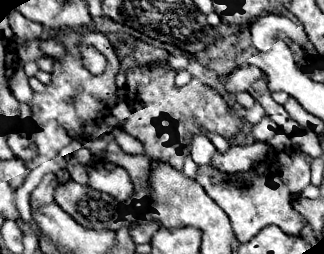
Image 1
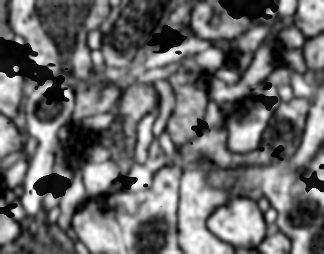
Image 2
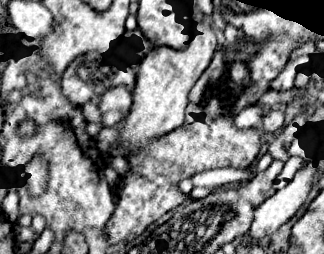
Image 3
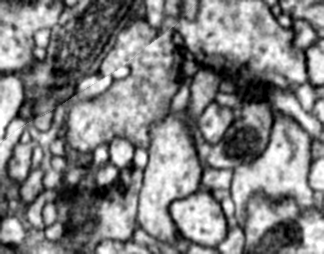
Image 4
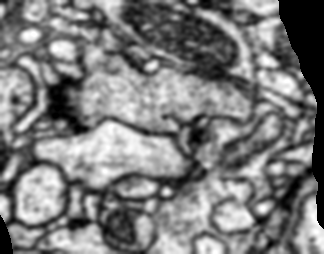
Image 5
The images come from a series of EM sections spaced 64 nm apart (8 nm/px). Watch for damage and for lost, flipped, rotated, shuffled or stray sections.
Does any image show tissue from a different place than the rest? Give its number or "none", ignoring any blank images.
none

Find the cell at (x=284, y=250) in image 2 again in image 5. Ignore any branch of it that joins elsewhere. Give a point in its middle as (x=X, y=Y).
(x=25, y=239)

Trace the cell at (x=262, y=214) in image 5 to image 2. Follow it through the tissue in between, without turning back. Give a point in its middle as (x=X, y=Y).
(x=287, y=6)

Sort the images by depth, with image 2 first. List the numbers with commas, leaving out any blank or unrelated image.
2, 1, 4, 3, 5

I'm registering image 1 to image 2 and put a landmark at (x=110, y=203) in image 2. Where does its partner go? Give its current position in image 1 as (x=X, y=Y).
(x=267, y=159)

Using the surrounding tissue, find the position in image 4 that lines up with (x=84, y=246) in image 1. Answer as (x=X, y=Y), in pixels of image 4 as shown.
(x=272, y=162)

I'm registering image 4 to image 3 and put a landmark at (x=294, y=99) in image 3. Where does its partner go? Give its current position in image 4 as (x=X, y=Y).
(x=47, y=194)

